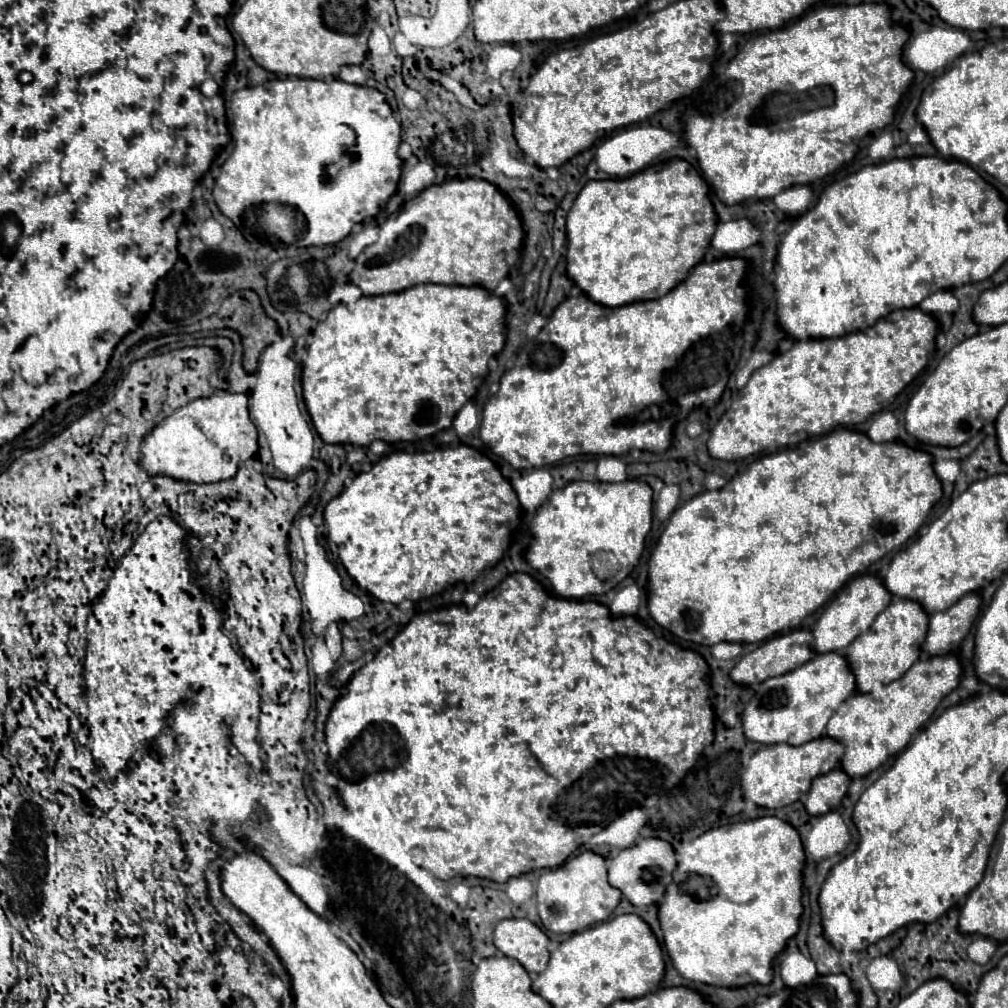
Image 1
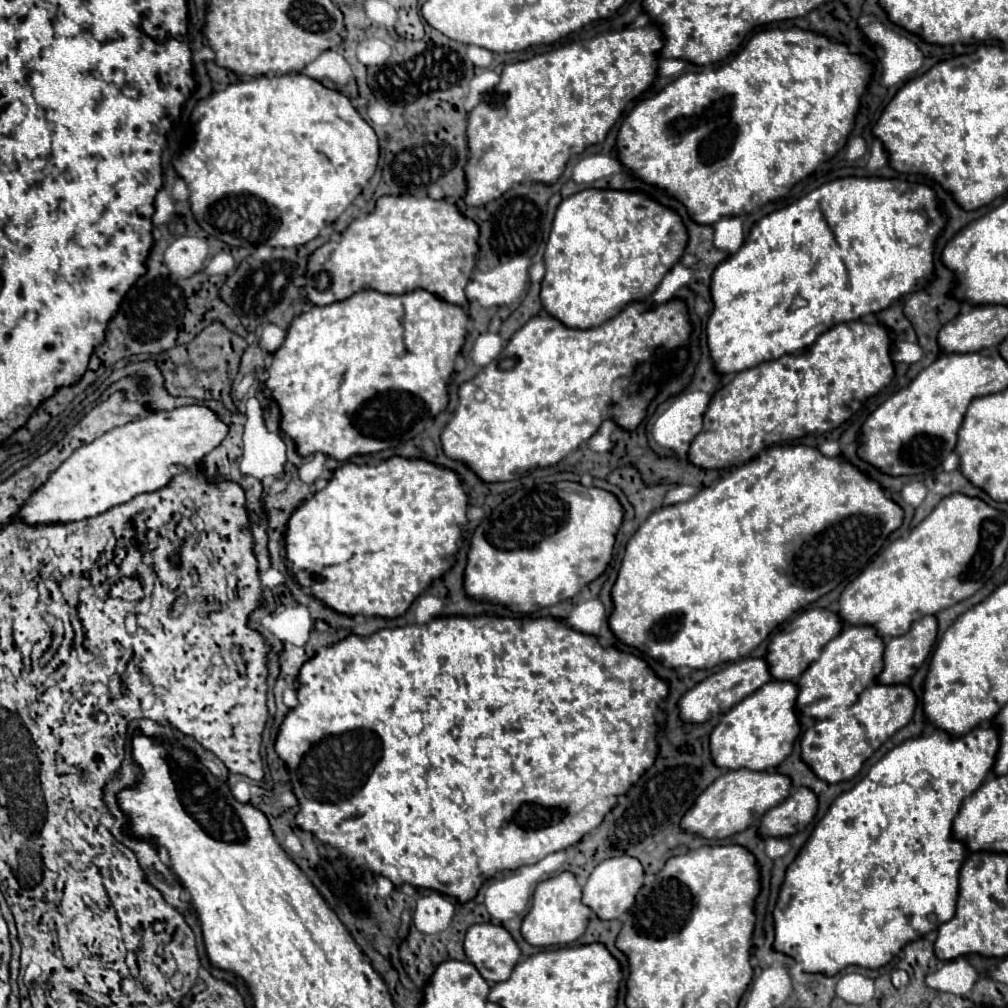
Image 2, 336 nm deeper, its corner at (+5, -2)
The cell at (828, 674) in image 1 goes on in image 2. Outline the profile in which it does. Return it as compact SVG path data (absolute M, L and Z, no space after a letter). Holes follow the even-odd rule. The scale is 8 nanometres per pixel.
M769 681L733 709L729 709L711 733L713 761L721 769L753 769L769 771L777 769L781 761L793 751L795 739L801 733L797 711L799 687L793 681Z

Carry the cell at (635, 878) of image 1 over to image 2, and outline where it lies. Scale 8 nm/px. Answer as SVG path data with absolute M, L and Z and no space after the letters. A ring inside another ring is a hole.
M621 855L621 857L611 857L601 861L593 873L589 875L585 887L583 887L583 901L585 905L589 905L601 919L617 919L621 917L625 911L629 911L629 907L635 901L637 891L641 889L645 879L645 871L639 859L629 857L629 855Z

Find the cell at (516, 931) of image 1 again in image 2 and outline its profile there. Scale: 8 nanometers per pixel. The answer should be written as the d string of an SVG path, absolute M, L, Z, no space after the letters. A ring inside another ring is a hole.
M479 923L467 929L465 955L489 983L497 983L509 979L519 963L521 949L505 927Z

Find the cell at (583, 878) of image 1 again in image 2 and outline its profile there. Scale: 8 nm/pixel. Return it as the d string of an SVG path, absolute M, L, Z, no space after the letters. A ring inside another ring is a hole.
M563 871L551 879L541 881L535 887L533 893L533 905L531 911L525 915L523 919L523 927L521 933L523 937L537 947L549 947L549 945L569 945L573 941L577 941L589 923L591 917L591 909L581 901L583 889L577 881L577 877L571 871Z

